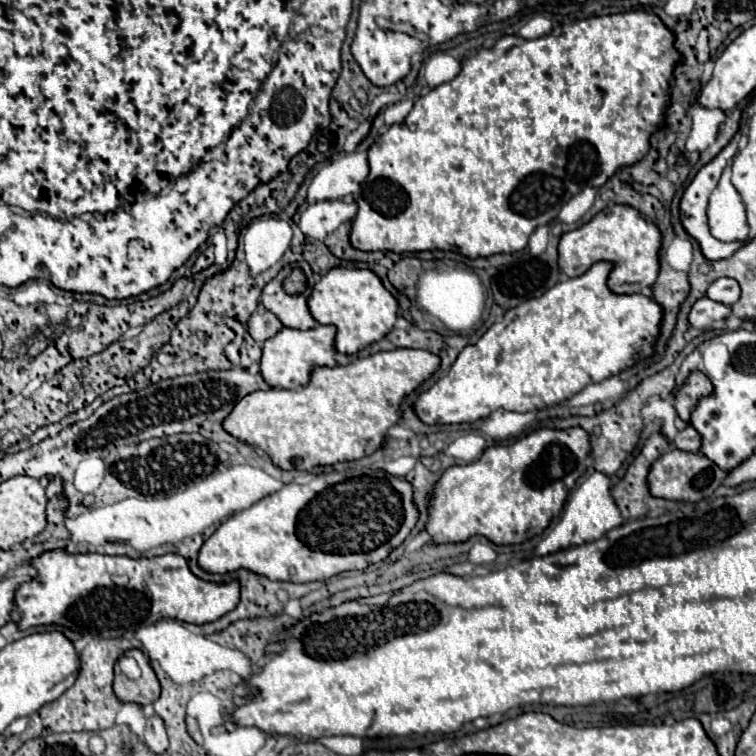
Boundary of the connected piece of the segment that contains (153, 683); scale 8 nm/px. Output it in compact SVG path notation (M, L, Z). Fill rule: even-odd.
M132 648L126 652L126 656L134 658L142 670L142 676L138 680L130 680L126 678L118 664L114 666L114 672L116 672L116 678L114 678L114 692L116 696L122 700L122 702L138 702L142 706L148 706L152 704L158 696L160 696L160 682L158 682L158 676L156 672L152 670L150 666L150 660L148 656L138 650L138 648Z

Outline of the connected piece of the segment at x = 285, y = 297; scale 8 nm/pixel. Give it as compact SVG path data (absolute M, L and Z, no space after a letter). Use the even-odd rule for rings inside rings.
M296 262L296 264L290 264L286 268L282 268L282 272L264 286L262 290L262 304L266 310L270 310L272 314L278 316L278 320L286 326L286 328L298 328L298 330L308 330L316 324L316 320L310 316L308 312L308 306L306 306L306 300L308 300L308 294L310 294L310 288L312 288L314 280L312 280L312 270L308 266L308 262ZM298 266L302 268L302 272L306 274L308 278L308 288L306 292L302 294L296 294L296 296L290 296L284 288L282 288L282 282L284 278L292 272L292 268Z

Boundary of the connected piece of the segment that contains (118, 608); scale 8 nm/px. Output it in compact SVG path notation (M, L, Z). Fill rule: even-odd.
M52 550L34 558L32 564L38 568L38 574L16 590L16 608L22 612L20 630L54 624L104 638L118 638L130 636L136 628L162 618L208 624L228 614L240 600L240 584L236 580L206 582L192 574L186 558L180 554L128 558L102 554L72 556L64 550Z

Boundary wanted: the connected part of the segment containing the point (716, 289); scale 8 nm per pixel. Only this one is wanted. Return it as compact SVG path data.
M720 278L716 282L712 282L708 286L708 292L706 296L710 300L716 300L716 302L722 302L726 306L732 306L738 298L740 298L740 286L736 280L732 278Z

